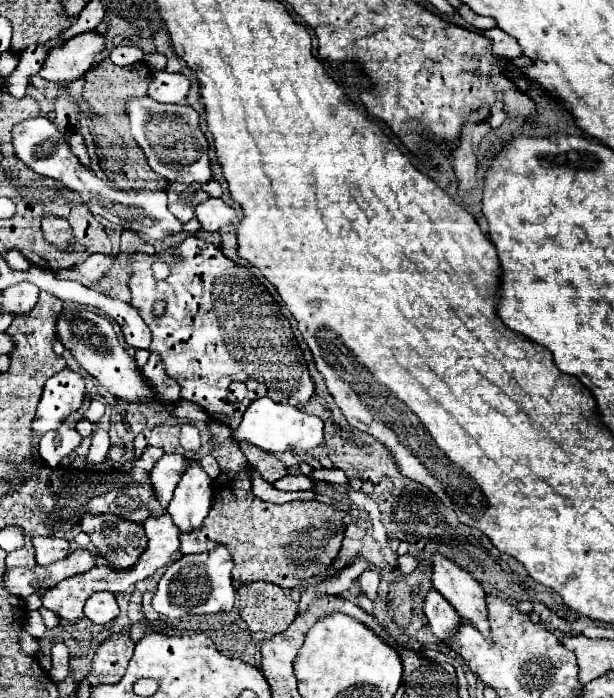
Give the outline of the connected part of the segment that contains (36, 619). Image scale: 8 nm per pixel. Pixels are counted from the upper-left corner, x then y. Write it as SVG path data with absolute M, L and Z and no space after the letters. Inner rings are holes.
M35 610L35 612L27 612L27 620L25 620L25 626L23 626L31 636L37 636L37 638L41 638L41 636L45 636L45 632L47 632L47 628L45 628L45 624L43 624L43 618L41 618L41 614Z

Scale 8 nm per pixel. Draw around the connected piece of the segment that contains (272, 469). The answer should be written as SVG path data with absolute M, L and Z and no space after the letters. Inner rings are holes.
M243 442L241 448L245 448L247 462L253 464L265 476L265 480L269 484L273 484L275 480L279 480L287 474L287 468L283 466L283 462L277 456L273 456L269 452L263 452L261 448L255 448L253 444L247 444L247 442Z

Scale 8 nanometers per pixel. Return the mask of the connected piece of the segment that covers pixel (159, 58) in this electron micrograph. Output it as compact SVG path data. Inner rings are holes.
M145 54L143 62L151 68L151 72L159 72L159 70L163 70L163 68L165 68L167 58L165 58L163 54Z

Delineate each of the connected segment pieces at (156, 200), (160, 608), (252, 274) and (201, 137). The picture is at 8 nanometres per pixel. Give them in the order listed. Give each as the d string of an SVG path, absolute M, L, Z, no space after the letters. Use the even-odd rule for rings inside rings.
M31 118L15 124L11 130L11 140L15 146L15 154L21 162L25 162L35 174L53 178L61 182L67 190L83 196L83 204L87 204L91 214L101 214L105 220L123 226L123 230L143 232L153 240L163 240L169 234L181 232L181 222L167 210L167 194L163 190L117 190L107 186L101 178L97 178L89 168L85 168L75 154L71 154L69 144L63 140L63 134L49 118Z
M217 546L213 552L205 552L205 554L183 556L181 560L169 564L165 574L161 576L151 606L157 614L169 620L179 618L181 614L229 612L235 602L231 570L233 570L233 560L225 546Z
M191 234L179 242L175 252L179 252L179 258L169 256L169 252L155 256L133 254L129 304L139 310L141 318L149 326L153 334L149 352L159 354L165 374L175 378L181 386L181 398L197 402L211 420L235 430L251 400L267 396L275 402L283 402L299 396L303 388L315 388L305 360L303 364L295 364L295 356L283 360L283 352L279 352L283 340L267 336L263 324L259 324L259 320L263 320L263 308L275 304L271 300L275 298L275 288L271 288L261 272L235 264L225 258L217 246ZM157 260L165 262L171 270L171 274L159 282L151 272L151 266ZM155 300L167 302L167 310L161 318L151 314ZM275 360L279 360L279 364L275 364ZM231 382L243 382L247 386L243 400L231 402L227 398Z
M149 96L127 100L127 116L131 134L143 150L147 164L153 172L161 174L167 182L207 182L211 180L211 166L207 158L207 138L199 128L199 116L191 106L161 104Z

